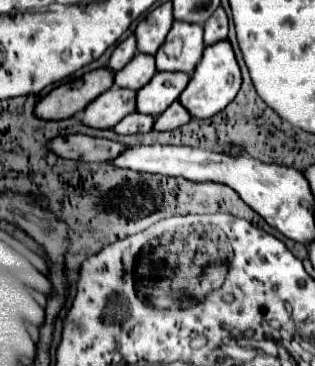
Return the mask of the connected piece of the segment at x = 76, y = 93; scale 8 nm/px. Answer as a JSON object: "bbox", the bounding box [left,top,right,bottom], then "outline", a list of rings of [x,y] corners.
{"bbox":[35,68,113,120],"outline":[[[107,68],[87,72],[53,88],[35,104],[35,116],[41,120],[63,120],[81,112],[93,98],[113,86],[113,72]]]}

